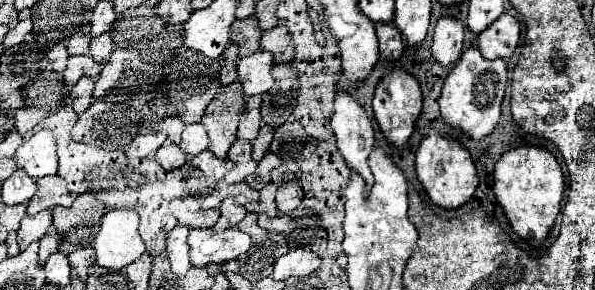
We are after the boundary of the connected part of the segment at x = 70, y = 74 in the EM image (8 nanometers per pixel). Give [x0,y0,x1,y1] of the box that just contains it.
[64,55,102,85]

